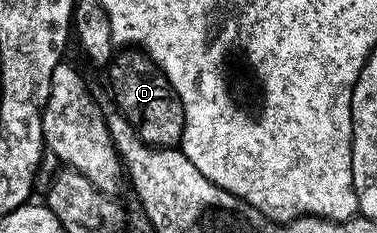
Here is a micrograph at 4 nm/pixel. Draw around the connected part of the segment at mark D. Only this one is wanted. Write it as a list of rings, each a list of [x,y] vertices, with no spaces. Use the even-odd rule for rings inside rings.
[[[120,49],[113,54],[106,70],[108,70],[108,83],[112,86],[111,98],[118,110],[128,118],[130,125],[134,125],[138,137],[151,147],[176,147],[184,137],[184,106],[180,104],[176,91],[159,65],[143,50]]]

